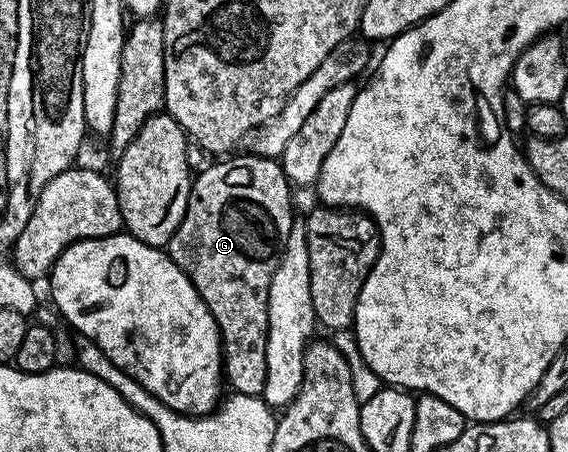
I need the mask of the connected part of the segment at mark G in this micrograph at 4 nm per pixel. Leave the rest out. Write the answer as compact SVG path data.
M246 152L242 158L217 160L201 175L192 179L187 200L187 212L175 236L171 236L167 253L170 260L191 280L199 296L207 304L221 334L223 378L239 394L252 398L264 395L267 384L267 296L271 292L271 278L285 251L287 236L291 236L293 198L289 195L291 183L275 158Z

